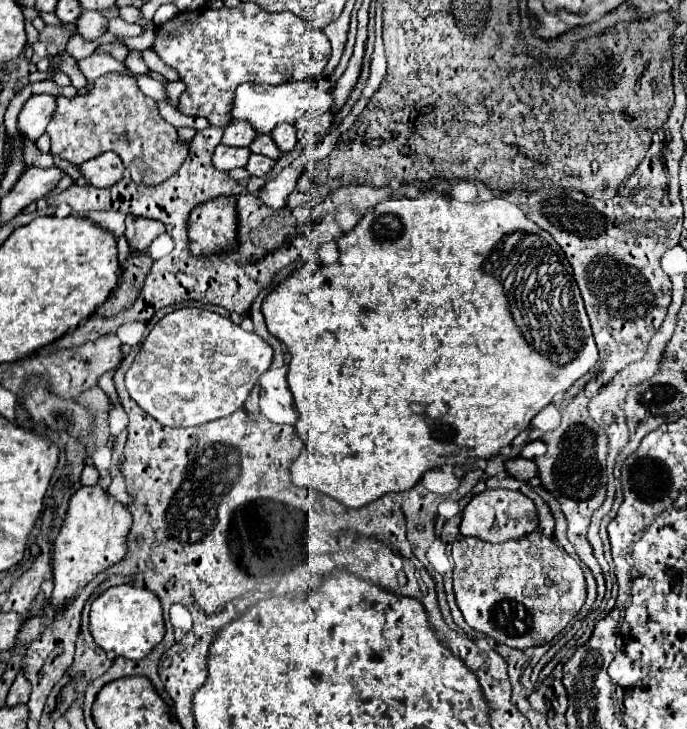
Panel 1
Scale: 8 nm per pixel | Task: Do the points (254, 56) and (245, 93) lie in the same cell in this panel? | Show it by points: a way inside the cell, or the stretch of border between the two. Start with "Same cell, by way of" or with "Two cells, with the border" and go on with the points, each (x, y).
Two cells, with the border (231, 122), (231, 119), (229, 119), (229, 107), (233, 102), (233, 93), (240, 84), (246, 82), (271, 85), (289, 83)

